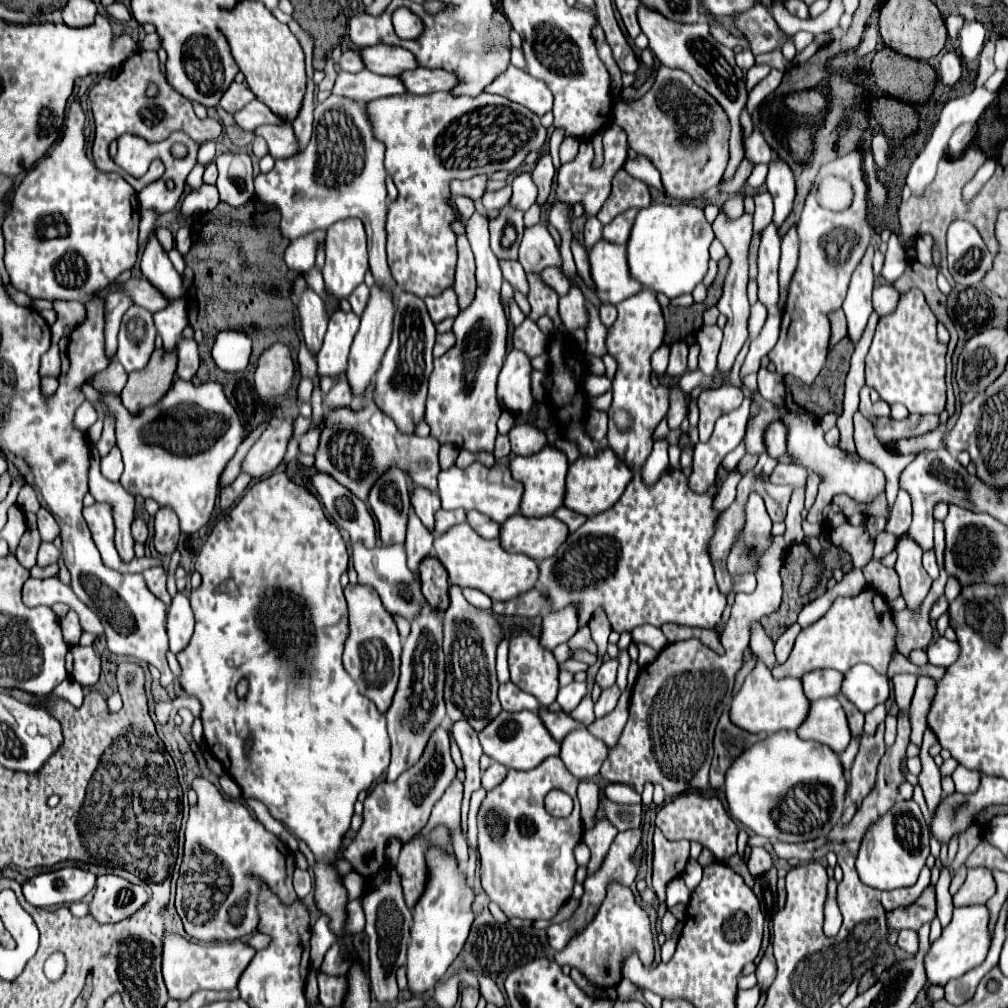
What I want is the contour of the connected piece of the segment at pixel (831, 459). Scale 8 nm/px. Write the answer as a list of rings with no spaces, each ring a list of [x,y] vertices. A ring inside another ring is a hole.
[[[789,413],[783,421],[787,423],[787,427],[791,427],[789,437],[787,437],[789,439],[787,441],[787,451],[793,453],[795,457],[799,457],[815,473],[823,473],[823,483],[819,487],[815,502],[806,518],[808,522],[816,523],[817,514],[822,514],[823,509],[831,503],[837,493],[845,493],[861,505],[869,505],[869,503],[873,503],[873,499],[877,495],[885,493],[883,471],[877,465],[859,457],[859,453],[849,453],[849,451],[843,451],[841,447],[827,445],[825,437],[823,437],[823,429],[817,421],[809,419],[807,415],[799,415],[799,413]]]

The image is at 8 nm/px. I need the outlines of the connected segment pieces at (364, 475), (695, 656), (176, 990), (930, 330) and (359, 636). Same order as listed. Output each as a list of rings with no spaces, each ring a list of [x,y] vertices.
[[[367,405],[357,413],[349,409],[339,409],[327,425],[321,429],[321,443],[315,455],[315,467],[321,473],[331,475],[341,485],[351,489],[359,499],[367,499],[367,491],[379,479],[387,467],[397,463],[405,473],[411,475],[413,483],[425,487],[429,491],[437,491],[437,475],[439,467],[439,441],[435,437],[415,437],[415,435],[399,435],[395,423],[383,415],[377,407]]]
[[[775,537],[775,547],[767,551],[767,555],[759,557],[759,575],[757,575],[757,589],[753,593],[737,593],[735,595],[735,605],[731,611],[731,617],[727,621],[727,627],[723,631],[721,643],[725,647],[725,655],[719,657],[717,653],[711,653],[705,645],[701,645],[697,639],[687,639],[687,641],[675,641],[669,643],[659,657],[651,663],[645,665],[639,671],[637,683],[633,687],[633,697],[631,697],[631,707],[629,707],[629,721],[619,737],[619,743],[615,749],[609,749],[607,763],[601,767],[601,777],[609,783],[625,783],[635,787],[637,791],[643,789],[643,785],[649,783],[661,783],[665,793],[669,797],[679,795],[689,789],[699,789],[705,791],[709,785],[709,765],[713,759],[713,731],[719,721],[719,715],[723,713],[725,705],[731,701],[731,691],[733,691],[733,681],[735,673],[741,667],[743,659],[743,649],[745,643],[751,639],[751,627],[753,623],[759,623],[763,613],[777,611],[781,605],[781,579],[779,579],[779,569],[783,565],[783,551],[785,551],[785,541],[783,537]]]
[[[167,933],[163,937],[163,979],[169,997],[185,1001],[199,989],[235,989],[241,973],[247,969],[255,957],[255,949],[245,941],[231,943],[193,943],[187,939],[177,939]]]
[[[911,289],[907,293],[901,295],[899,305],[895,309],[895,313],[879,319],[871,349],[865,357],[865,379],[867,379],[867,387],[875,389],[879,393],[879,397],[893,405],[893,403],[901,403],[909,409],[909,413],[941,413],[945,409],[945,355],[947,355],[947,345],[939,343],[937,339],[937,319],[933,315],[933,311],[927,307],[925,297],[919,289]]]
[[[347,585],[345,597],[349,605],[349,635],[343,651],[343,667],[357,683],[359,693],[375,701],[377,709],[385,713],[391,705],[397,679],[399,679],[399,655],[401,639],[393,617],[383,609],[379,595],[365,585]]]

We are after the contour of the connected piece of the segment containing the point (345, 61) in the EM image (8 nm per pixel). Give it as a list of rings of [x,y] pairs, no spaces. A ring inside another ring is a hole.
[[[347,49],[343,55],[341,55],[341,69],[343,71],[351,71],[351,73],[357,73],[357,71],[363,71],[365,69],[365,61],[359,53],[359,49]]]

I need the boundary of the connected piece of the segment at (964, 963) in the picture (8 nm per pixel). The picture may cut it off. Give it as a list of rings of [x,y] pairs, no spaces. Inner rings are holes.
[[[973,905],[973,907],[959,907],[953,911],[953,921],[949,927],[943,929],[941,937],[931,943],[931,949],[925,959],[927,967],[927,981],[931,985],[947,985],[947,981],[961,977],[963,973],[971,971],[973,967],[981,965],[987,957],[991,947],[991,931],[989,931],[989,909],[987,905]]]

